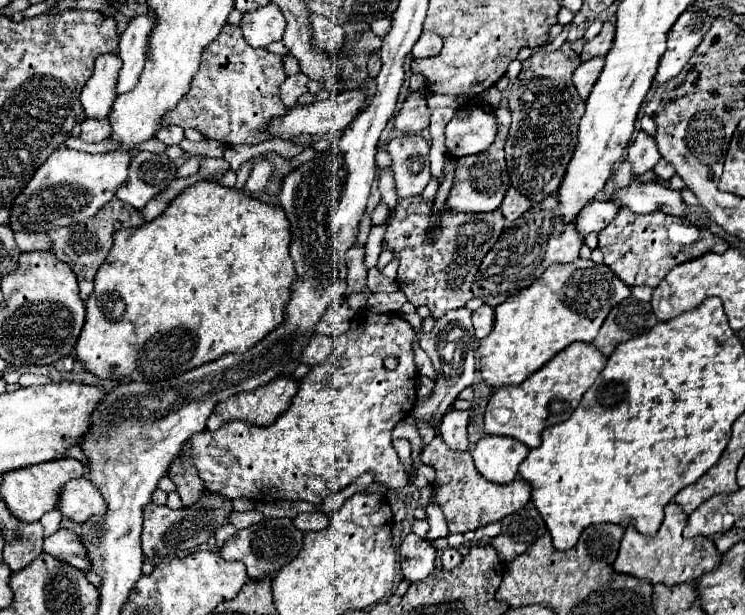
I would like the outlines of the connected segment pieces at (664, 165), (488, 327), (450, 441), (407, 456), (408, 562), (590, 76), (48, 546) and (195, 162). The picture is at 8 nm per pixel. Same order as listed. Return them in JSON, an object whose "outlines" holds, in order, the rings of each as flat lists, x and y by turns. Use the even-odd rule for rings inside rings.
{"outlines":[[[663,158,655,164,655,168,653,168,653,170,655,170,655,174,657,174,661,180,665,180,665,182,667,182,667,180,671,180,671,178,675,176,675,168,673,168,669,162,665,162]],[[483,304,481,308,473,312,473,328,475,328,477,338,489,336,489,332,493,330,493,308,491,306]],[[451,410,445,414,445,420,441,422,441,436,445,444,453,450,467,450,467,424,469,424,469,412,465,410]],[[393,440,393,446,405,466,405,460,411,460,411,442,409,440]],[[407,534,400,545,400,563,403,568,403,576,407,582,419,582,427,578,435,564,435,548,421,540,415,534]],[[593,58,589,62,583,62,575,70,573,82,575,82,575,88,577,88,577,92,583,100,587,100,587,96,589,96,589,92,591,92,591,88,593,88,593,84,595,84,603,66,605,66,605,58]],[[57,530,53,536,49,536,45,540,45,552,53,554,55,558,59,558,63,562,69,562,71,566,75,566,83,572,91,570,91,562,87,558,85,546,73,530]],[[191,156,191,158,179,168,177,176,193,176,193,174,199,170,199,166,201,166,201,158,199,158,199,156]]]}

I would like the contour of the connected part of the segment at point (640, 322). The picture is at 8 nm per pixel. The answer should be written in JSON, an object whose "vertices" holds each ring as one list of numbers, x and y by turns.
{"vertices":[[629,296,617,306,613,306,593,344,605,356,609,356,621,342,627,342,639,334,645,334,655,324,657,324,657,316,653,314,651,304]]}

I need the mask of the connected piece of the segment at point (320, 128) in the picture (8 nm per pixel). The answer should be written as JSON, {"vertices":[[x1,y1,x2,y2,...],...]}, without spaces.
{"vertices":[[347,90,347,92,341,92,339,96,327,100,327,102,313,102,309,106,297,106,297,108,287,110,287,114,283,118,275,118,269,124,269,130,275,138,283,138,283,140,291,140,299,134,343,132,347,128,347,124,363,110,365,98,367,98,367,94,363,90]]}

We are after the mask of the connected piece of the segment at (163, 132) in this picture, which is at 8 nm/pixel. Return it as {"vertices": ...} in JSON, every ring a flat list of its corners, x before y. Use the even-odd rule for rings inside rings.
{"vertices":[[167,126,167,128,161,128,155,136,157,136,163,144,173,146,173,144,179,144,179,142,183,140,183,128,179,128,179,126]]}

